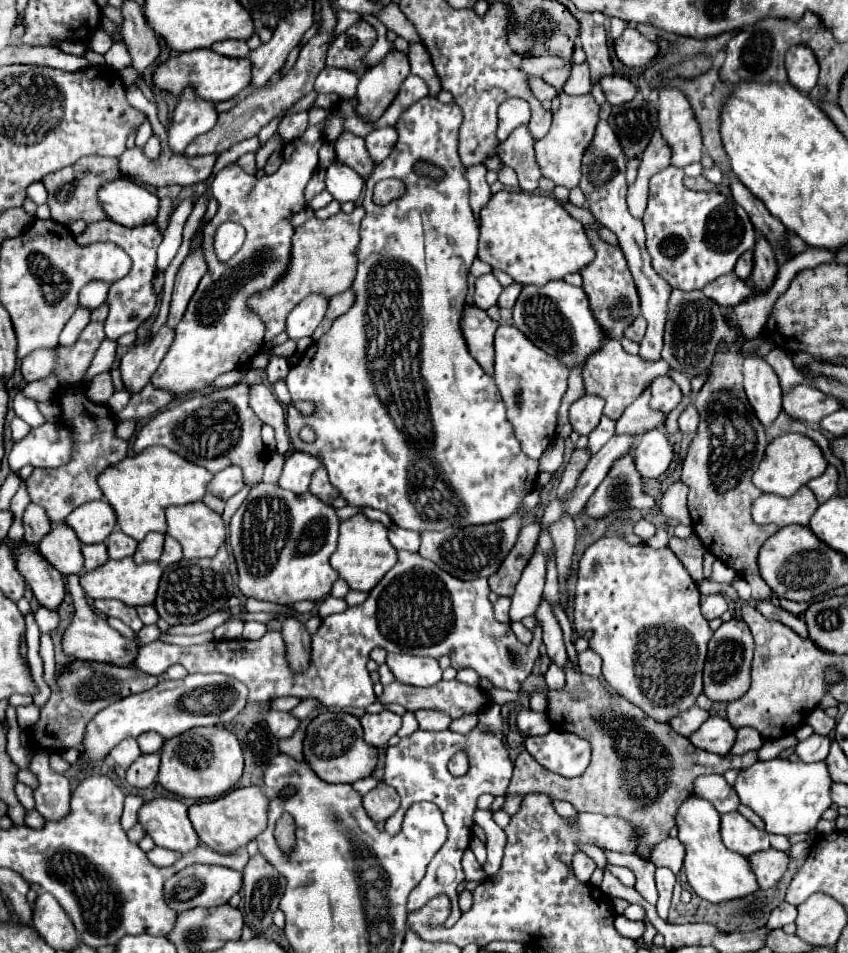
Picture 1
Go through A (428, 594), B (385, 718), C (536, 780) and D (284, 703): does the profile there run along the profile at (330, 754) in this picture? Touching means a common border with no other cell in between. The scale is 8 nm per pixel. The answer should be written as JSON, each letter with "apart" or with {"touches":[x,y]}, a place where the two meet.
{"A":{"touches":[333,709]},"B":{"touches":[362,736]},"C":"apart","D":"apart"}

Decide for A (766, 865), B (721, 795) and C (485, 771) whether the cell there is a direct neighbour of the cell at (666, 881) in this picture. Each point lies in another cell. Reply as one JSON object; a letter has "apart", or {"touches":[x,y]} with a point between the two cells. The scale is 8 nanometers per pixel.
{"A":"apart","B":"apart","C":"apart"}

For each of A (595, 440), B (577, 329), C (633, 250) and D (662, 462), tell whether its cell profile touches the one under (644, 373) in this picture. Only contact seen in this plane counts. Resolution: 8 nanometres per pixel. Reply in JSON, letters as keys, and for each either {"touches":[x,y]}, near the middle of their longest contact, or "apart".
{"A":{"touches":[609,417]},"B":{"touches":[594,352]},"C":{"touches":[648,359]},"D":"apart"}

